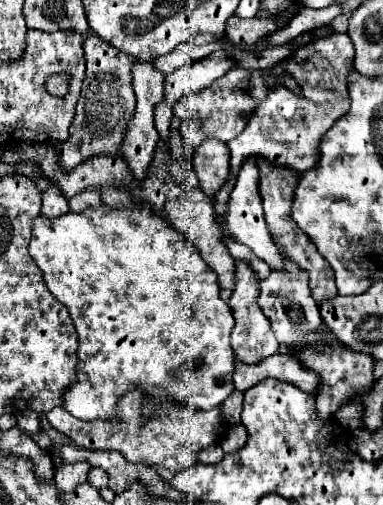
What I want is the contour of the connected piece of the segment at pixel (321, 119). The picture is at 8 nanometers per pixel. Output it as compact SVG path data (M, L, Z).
M272 87L266 101L260 103L246 129L232 139L230 145L230 169L238 173L242 161L250 151L260 153L276 167L288 167L292 171L308 171L318 161L318 143L322 135L342 117L350 107L348 99L336 99L326 103L314 103L306 97L296 97L286 87Z

